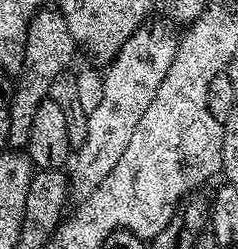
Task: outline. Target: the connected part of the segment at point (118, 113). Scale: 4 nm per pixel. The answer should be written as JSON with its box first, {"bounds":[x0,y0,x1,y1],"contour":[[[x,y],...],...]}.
{"bounds":[68,22,179,202],"contour":[[[147,22],[134,32],[128,42],[109,64],[105,65],[104,95],[100,106],[92,110],[86,117],[86,137],[84,142],[72,156],[68,168],[68,188],[75,201],[81,202],[108,178],[108,174],[120,162],[124,149],[128,146],[136,125],[140,123],[140,114],[148,110],[152,98],[156,98],[156,90],[160,90],[160,82],[164,82],[164,74],[168,74],[168,66],[172,66],[172,58],[176,58],[179,33],[169,28],[171,25]]]}

